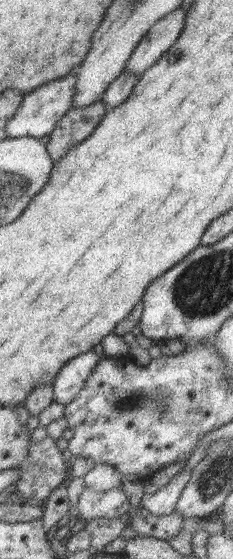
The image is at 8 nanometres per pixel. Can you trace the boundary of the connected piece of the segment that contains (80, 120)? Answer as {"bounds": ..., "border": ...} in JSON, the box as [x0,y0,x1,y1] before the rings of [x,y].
{"bounds":[46,100,106,163],"border":[[[99,100],[84,107],[71,107],[48,134],[46,151],[53,163],[83,139],[87,138],[106,113]]]}

